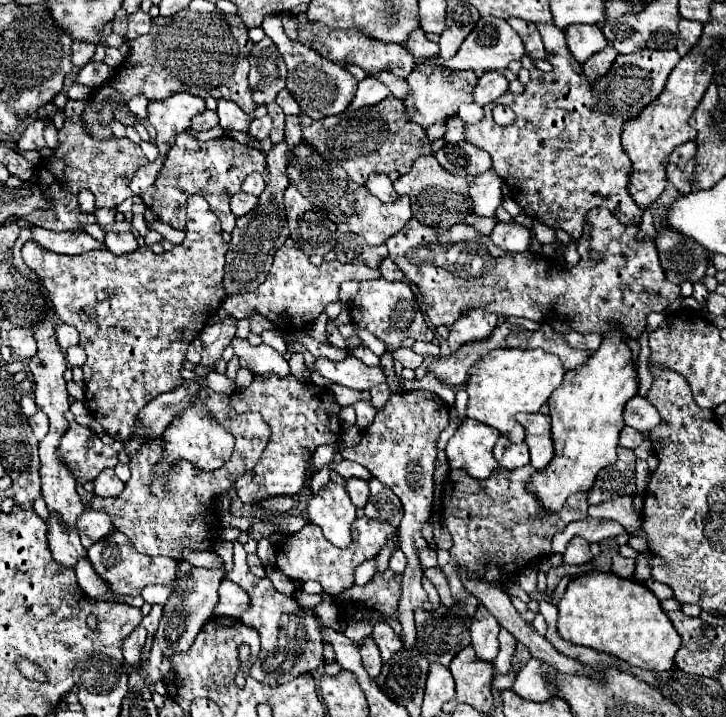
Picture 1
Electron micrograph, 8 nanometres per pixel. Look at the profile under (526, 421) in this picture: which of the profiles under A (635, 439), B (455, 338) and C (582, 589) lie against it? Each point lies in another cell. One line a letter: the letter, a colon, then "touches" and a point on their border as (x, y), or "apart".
A: apart
B: apart
C: apart

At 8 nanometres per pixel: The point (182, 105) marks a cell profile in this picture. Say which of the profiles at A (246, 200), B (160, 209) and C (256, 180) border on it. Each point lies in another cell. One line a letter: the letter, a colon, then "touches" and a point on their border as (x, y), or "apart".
A: apart
B: touches (174, 140)
C: apart

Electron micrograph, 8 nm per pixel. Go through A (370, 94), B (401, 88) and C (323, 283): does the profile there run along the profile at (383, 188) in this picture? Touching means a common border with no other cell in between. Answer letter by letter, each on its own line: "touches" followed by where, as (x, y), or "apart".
A: apart
B: apart
C: apart

